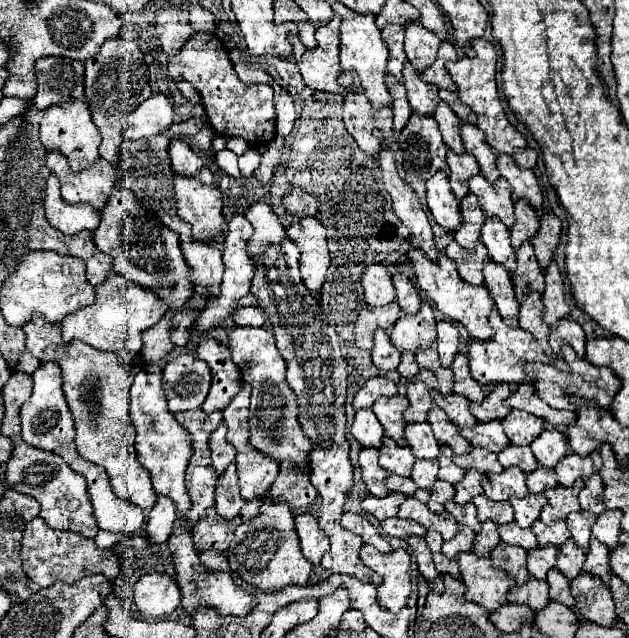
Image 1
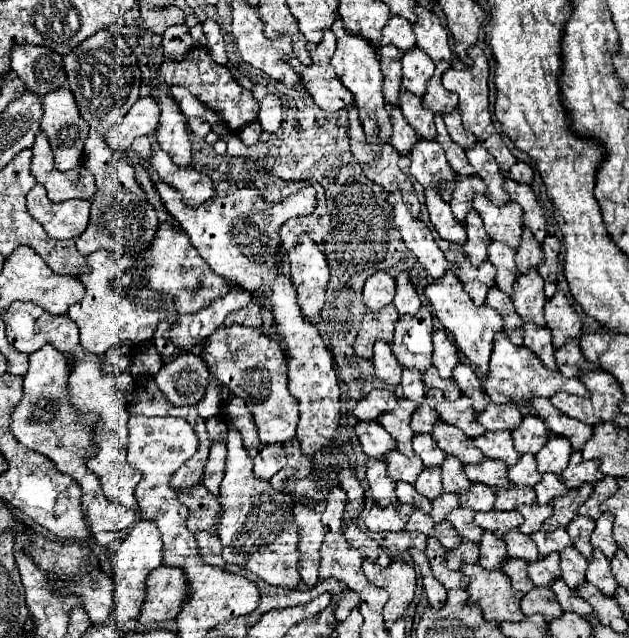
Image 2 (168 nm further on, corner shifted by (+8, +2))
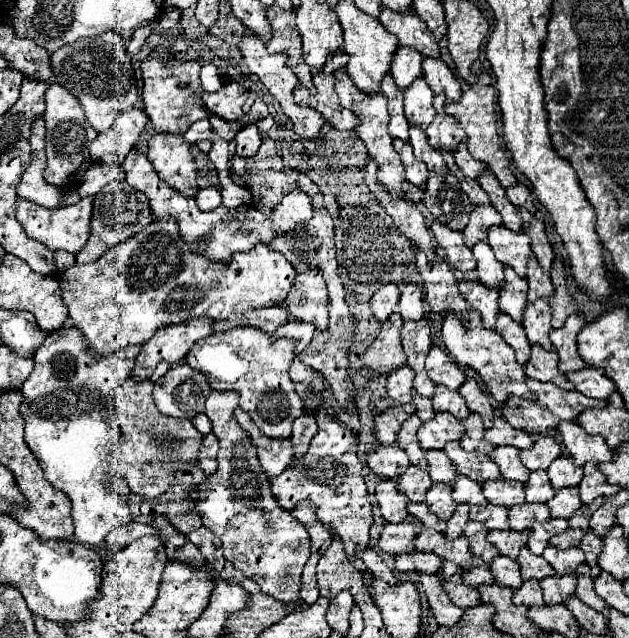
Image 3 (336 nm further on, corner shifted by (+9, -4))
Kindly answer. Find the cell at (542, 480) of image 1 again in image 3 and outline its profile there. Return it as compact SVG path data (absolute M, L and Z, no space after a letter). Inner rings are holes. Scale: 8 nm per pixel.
M567 487L557 491L557 495L553 499L549 499L549 511L551 517L561 517L561 519L569 519L579 507L581 507L581 499L579 499L579 489L575 487Z

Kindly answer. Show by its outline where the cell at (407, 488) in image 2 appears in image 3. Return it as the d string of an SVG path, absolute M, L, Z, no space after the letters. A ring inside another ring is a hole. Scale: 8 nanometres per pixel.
M409 503L407 511L411 515L415 515L425 527L431 527L431 529L435 529L439 533L445 533L447 531L447 523L443 519L439 519L437 515L433 515L425 503Z

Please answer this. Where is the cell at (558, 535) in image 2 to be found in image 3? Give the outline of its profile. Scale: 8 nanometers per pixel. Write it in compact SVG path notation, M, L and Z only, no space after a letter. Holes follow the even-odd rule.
M547 547L543 557L557 571L557 575L573 575L575 569L581 563L585 563L585 553L579 547L571 547L567 551L559 551L555 547Z

